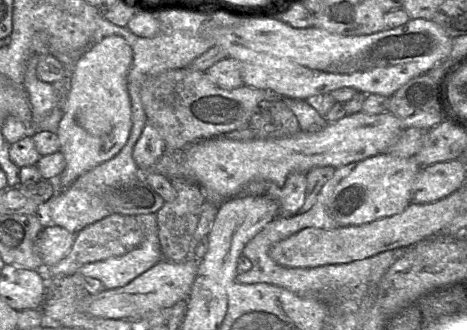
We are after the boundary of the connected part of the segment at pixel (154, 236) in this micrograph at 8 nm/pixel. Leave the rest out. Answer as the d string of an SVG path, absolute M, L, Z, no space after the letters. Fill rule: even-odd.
M149 233L142 242L128 253L106 260L84 264L78 272L102 282L105 289L125 286L134 278L165 260L158 233Z

